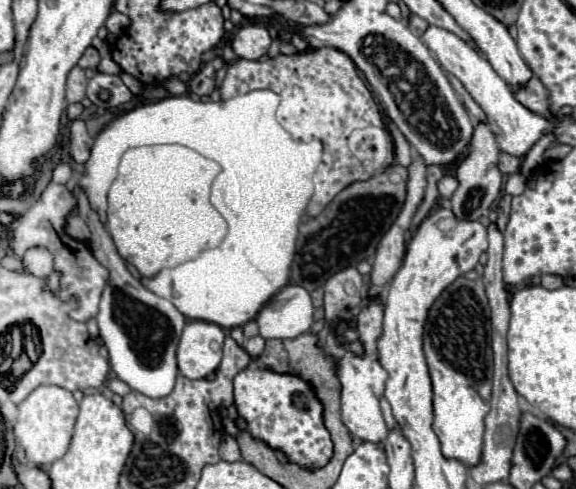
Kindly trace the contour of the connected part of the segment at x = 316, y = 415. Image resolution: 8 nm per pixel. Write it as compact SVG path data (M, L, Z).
M252 366L234 378L234 402L238 414L248 422L254 438L280 448L292 462L306 468L320 468L332 458L332 440L322 422L322 404L308 382L292 374L276 374L264 366Z

